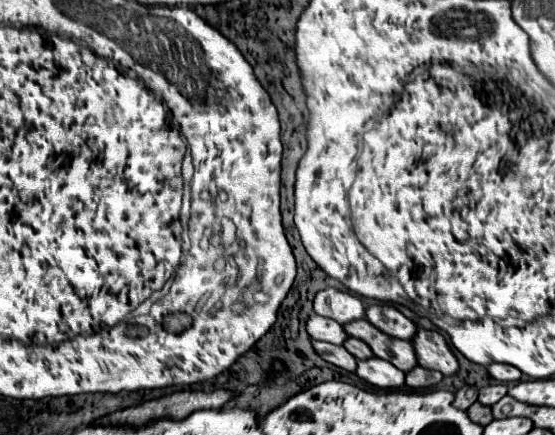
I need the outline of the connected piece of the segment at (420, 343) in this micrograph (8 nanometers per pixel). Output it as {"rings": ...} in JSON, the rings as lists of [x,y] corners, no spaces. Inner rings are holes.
{"rings":[[[418,330],[412,338],[412,344],[414,344],[418,366],[428,370],[438,370],[444,376],[450,376],[458,370],[458,360],[454,358],[452,350],[448,348],[440,332]]]}

